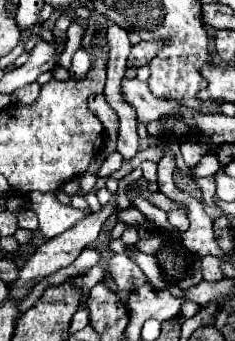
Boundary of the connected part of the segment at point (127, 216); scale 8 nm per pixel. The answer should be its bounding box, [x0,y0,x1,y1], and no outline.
[117,208,145,226]

